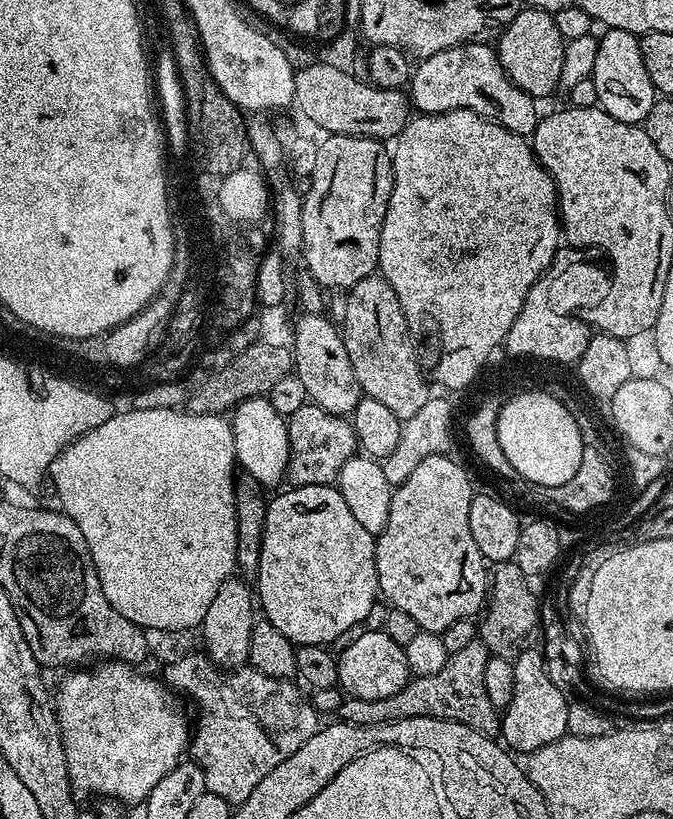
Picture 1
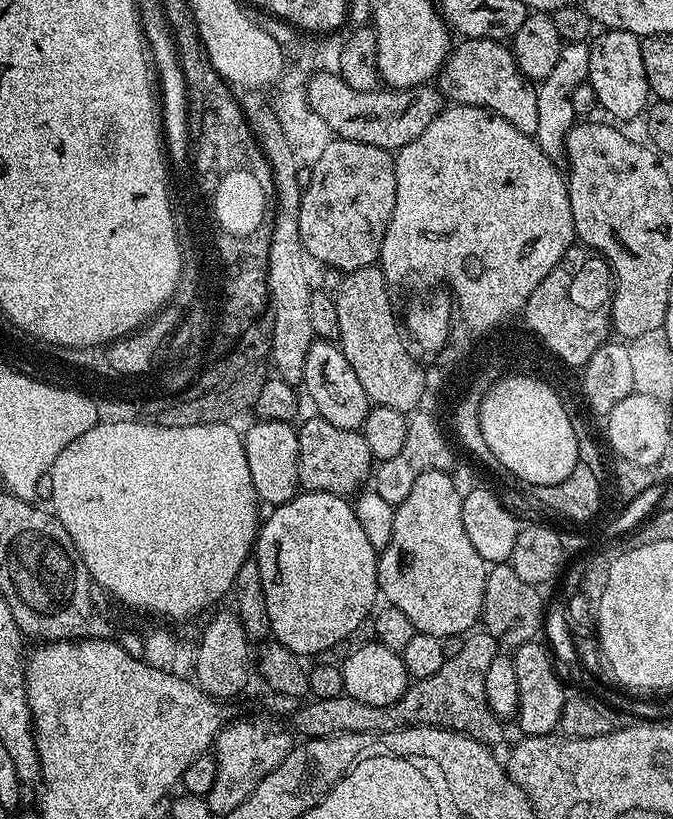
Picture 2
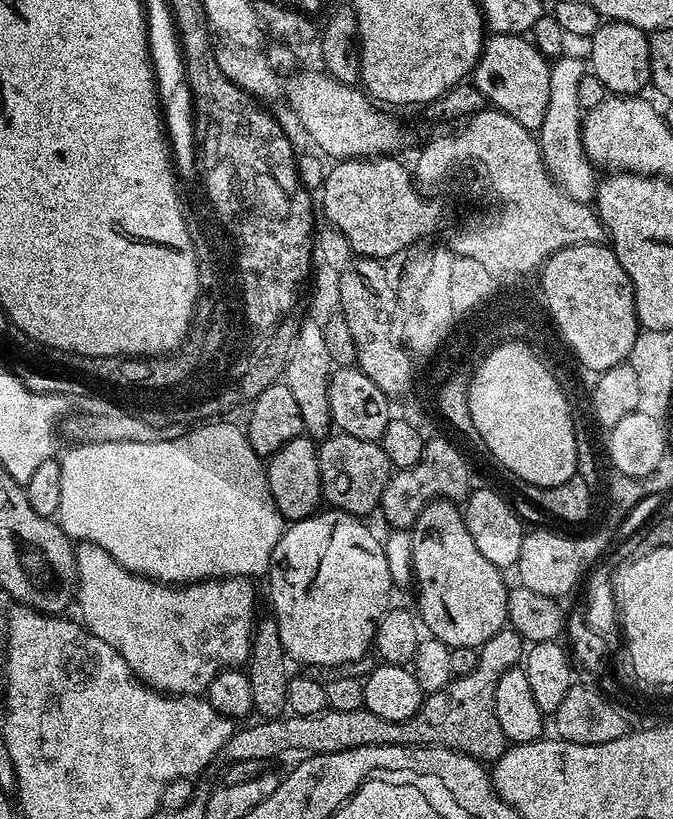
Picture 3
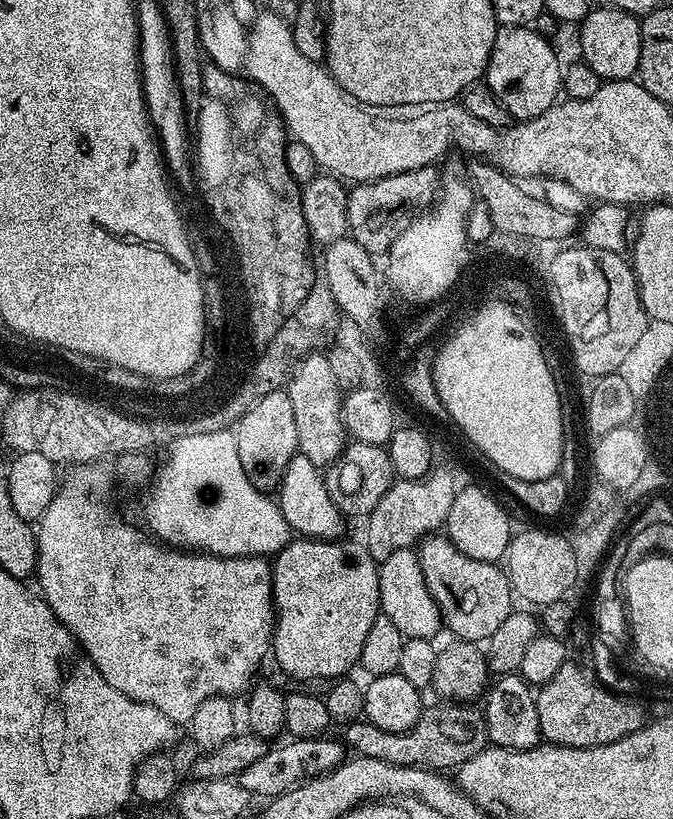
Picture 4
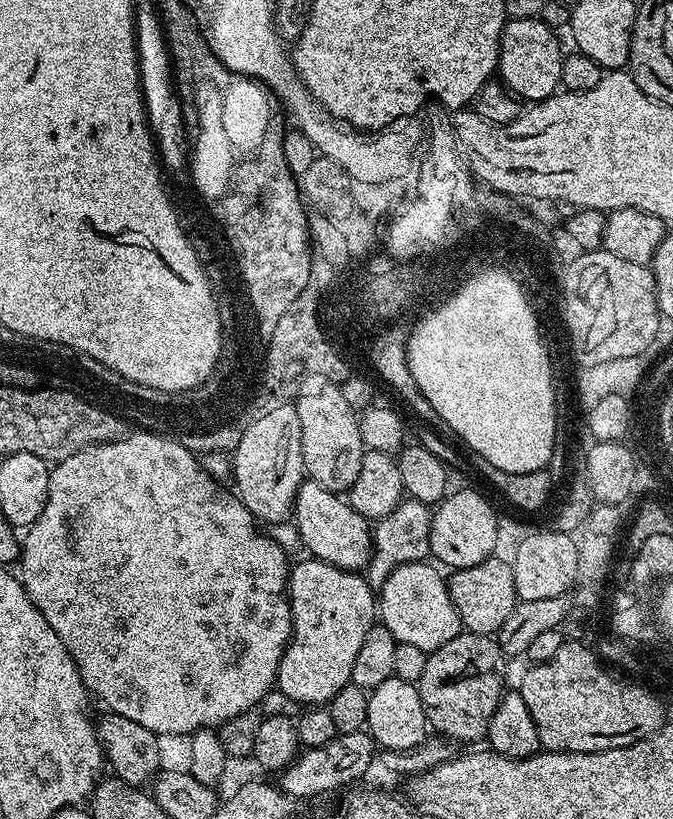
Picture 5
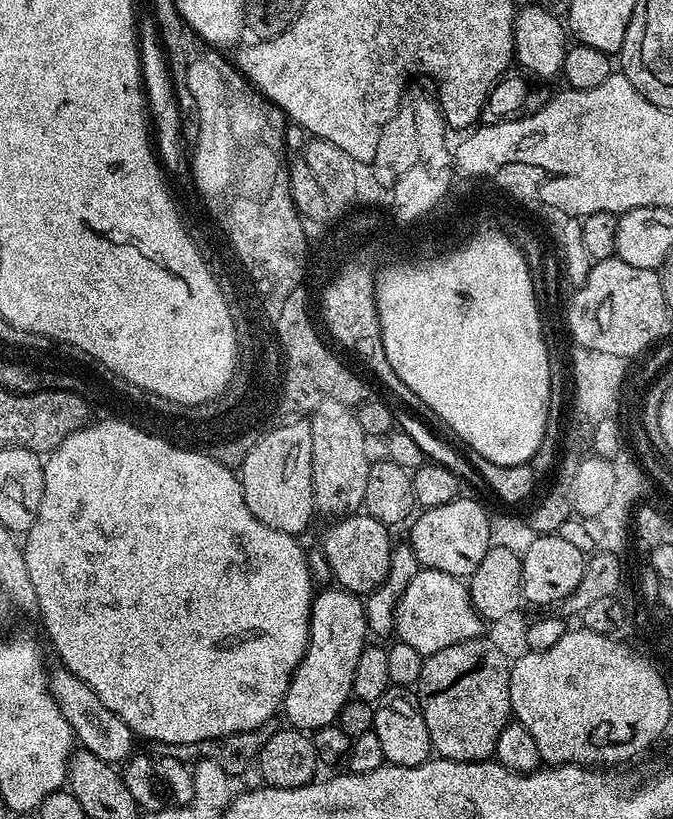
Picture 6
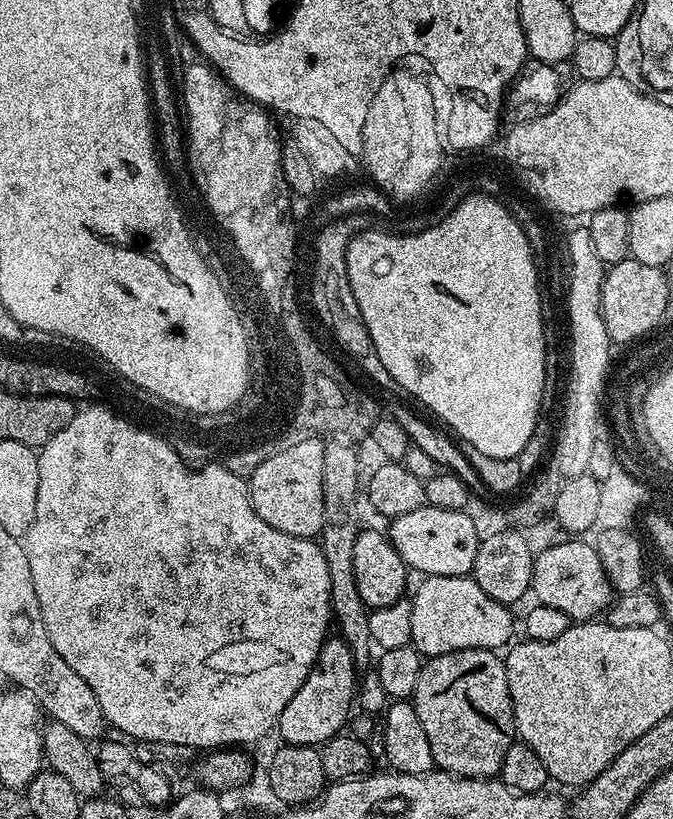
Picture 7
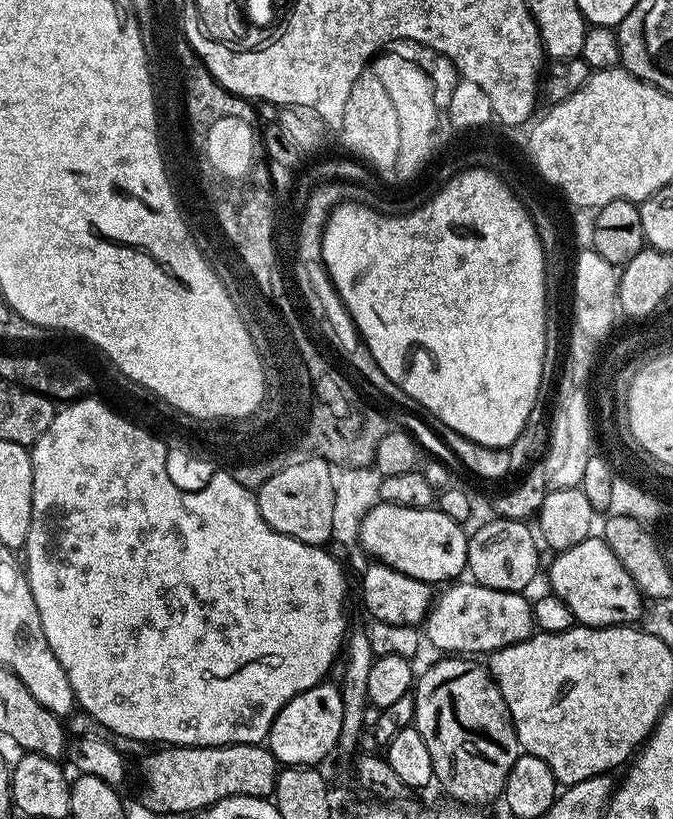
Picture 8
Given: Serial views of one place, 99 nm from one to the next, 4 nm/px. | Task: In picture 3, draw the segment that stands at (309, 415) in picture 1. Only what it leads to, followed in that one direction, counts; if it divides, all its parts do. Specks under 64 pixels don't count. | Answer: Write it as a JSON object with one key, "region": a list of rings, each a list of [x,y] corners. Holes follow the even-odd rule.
{"region":[[[332,434],[319,441],[318,455],[320,491],[323,499],[332,503],[329,505],[333,509],[361,518],[367,517],[367,512],[375,513],[379,509],[382,490],[394,469],[377,441]]]}

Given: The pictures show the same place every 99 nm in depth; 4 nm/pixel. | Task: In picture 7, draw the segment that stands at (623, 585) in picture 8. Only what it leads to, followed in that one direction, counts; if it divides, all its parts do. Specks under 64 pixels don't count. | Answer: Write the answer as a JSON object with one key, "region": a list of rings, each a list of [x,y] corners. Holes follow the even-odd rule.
{"region":[[[569,538],[534,556],[531,595],[546,606],[562,610],[572,622],[588,622],[605,611],[614,599],[612,583],[602,570],[602,562],[592,544],[584,538]]]}

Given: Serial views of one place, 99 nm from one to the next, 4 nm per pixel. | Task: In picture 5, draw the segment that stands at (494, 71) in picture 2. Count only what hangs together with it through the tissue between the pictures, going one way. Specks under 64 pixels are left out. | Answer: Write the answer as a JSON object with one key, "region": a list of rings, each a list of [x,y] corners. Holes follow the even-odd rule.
{"region":[[[518,18],[508,20],[502,30],[500,39],[500,63],[498,76],[503,87],[512,92],[524,102],[539,102],[547,96],[555,96],[561,87],[562,62],[565,53],[560,52],[560,44],[556,41],[557,33],[550,26],[546,26],[538,18]]]}

